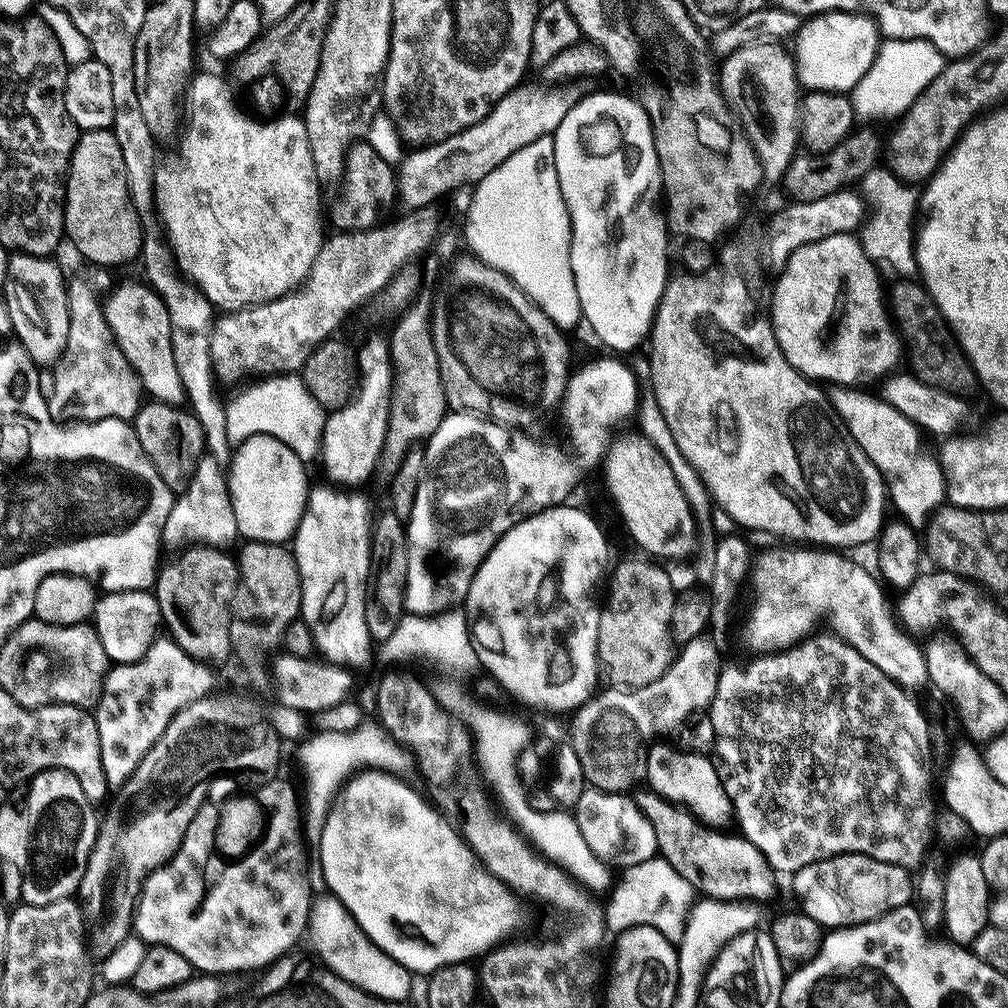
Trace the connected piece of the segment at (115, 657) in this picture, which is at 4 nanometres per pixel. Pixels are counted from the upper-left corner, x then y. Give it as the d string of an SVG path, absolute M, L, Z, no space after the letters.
M148 590L104 592L96 601L90 623L95 628L102 648L106 650L112 664L138 662L147 654L149 646L158 639L159 632L156 631L161 631L162 628L160 607L155 595Z

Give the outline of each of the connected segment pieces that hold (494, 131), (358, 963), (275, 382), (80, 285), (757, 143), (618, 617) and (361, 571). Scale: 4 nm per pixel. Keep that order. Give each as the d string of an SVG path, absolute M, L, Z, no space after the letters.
M525 83L515 88L510 94L503 96L492 109L474 126L462 130L437 144L426 144L409 151L398 165L396 186L398 197L411 210L436 204L439 196L444 196L454 188L463 184L475 185L476 181L486 178L490 170L494 170L514 150L522 150L522 146L530 146L543 136L552 136L556 127L566 118L573 104L581 99L578 89L564 88L568 86L532 86Z
M317 895L313 899L306 933L307 939L309 941L312 939L312 948L317 952L315 955L319 963L334 974L338 974L338 978L358 986L358 990L377 996L380 1000L395 1002L395 1000L406 999L412 992L413 973L398 962L394 962L390 954L374 946L374 942L370 942L370 938L354 922L346 906L342 906L342 902L338 902L336 896L323 895Z
M300 374L269 375L257 379L245 392L227 401L226 434L233 446L246 442L251 435L264 434L284 442L302 461L315 461L320 454L326 409L304 385Z
M88 280L67 281L68 305L70 306L70 338L66 342L66 350L62 358L54 365L54 394L48 398L48 409L55 420L61 422L87 422L102 418L118 418L131 421L142 403L145 395L140 376L130 366L126 354L122 352L110 322L106 322L102 296Z
M757 42L750 46L742 46L738 50L734 50L734 54L723 57L722 63L718 68L718 83L724 97L728 103L732 105L732 111L736 113L741 125L746 129L746 135L752 141L752 145L756 147L756 157L760 159L760 170L765 181L776 180L783 181L784 172L790 166L793 158L798 154L798 149L801 147L801 103L802 103L802 85L797 79L796 61L793 53L784 49L785 45L780 42Z
M648 558L640 559L644 560L624 560L616 569L614 569L615 567L611 569L606 580L608 597L605 600L603 597L600 621L598 622L596 659L599 671L602 673L603 679L604 676L608 679L609 685L630 689L641 688L654 682L654 678L662 678L664 671L672 665L678 655L678 645L672 639L672 615L678 599L677 593L672 593L674 585L668 577L667 571L659 563Z
M323 482L309 487L308 504L298 522L296 535L290 541L290 551L296 560L302 602L300 615L310 630L315 651L330 664L349 670L364 668L374 660L374 641L366 626L366 606L370 595L372 571L372 525L374 511L372 504L360 490L338 487L331 482Z

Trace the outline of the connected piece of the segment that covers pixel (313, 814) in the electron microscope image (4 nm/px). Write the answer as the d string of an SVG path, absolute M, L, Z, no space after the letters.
M365 722L349 732L319 731L315 735L300 748L300 768L304 771L302 798L306 803L304 824L307 839L312 842L319 841L332 800L351 776L365 770L404 774L414 764L407 748L394 739L379 722Z

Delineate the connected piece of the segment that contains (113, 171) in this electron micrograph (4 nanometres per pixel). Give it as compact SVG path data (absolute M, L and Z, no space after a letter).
M107 128L80 134L64 190L64 231L92 264L128 264L141 255L144 228L131 201L118 138Z

